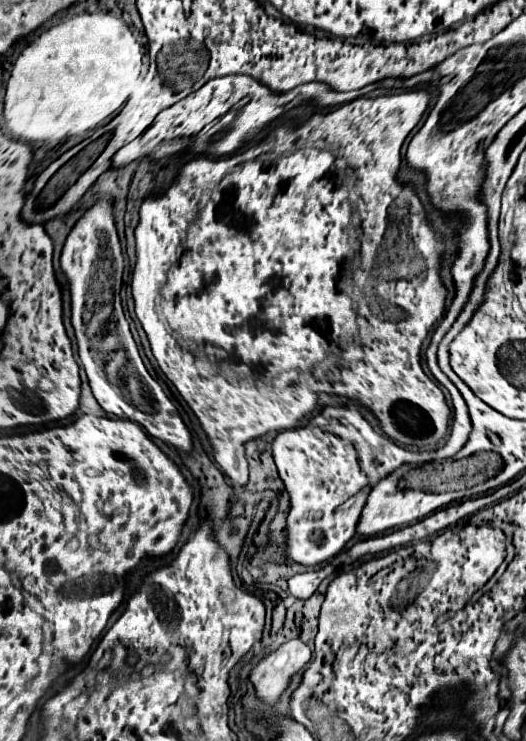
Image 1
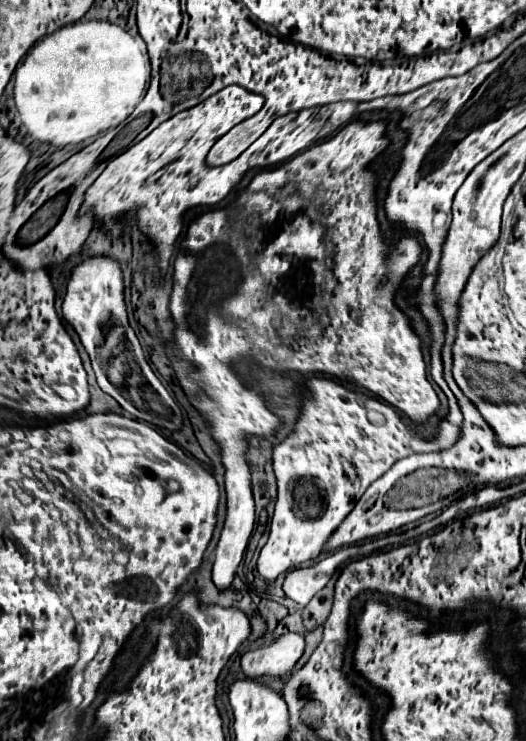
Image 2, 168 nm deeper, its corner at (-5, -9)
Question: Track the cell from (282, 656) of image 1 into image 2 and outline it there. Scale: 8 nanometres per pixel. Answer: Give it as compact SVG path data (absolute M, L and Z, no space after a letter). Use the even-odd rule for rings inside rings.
M285 634L267 648L251 650L241 656L241 668L251 680L279 680L283 674L289 674L291 668L303 656L305 642L299 634Z

